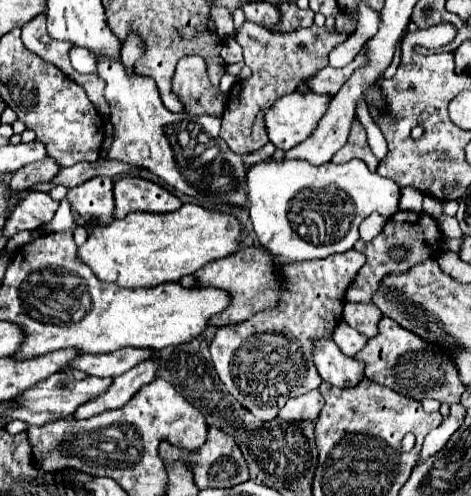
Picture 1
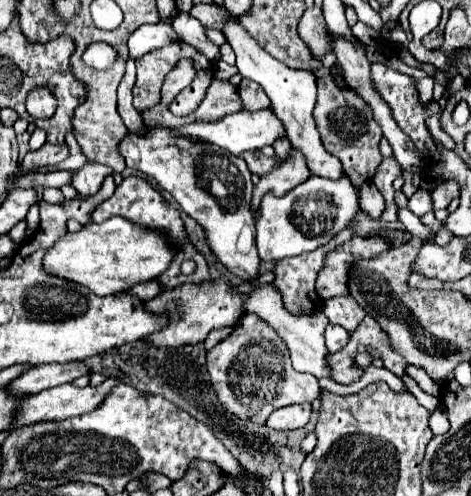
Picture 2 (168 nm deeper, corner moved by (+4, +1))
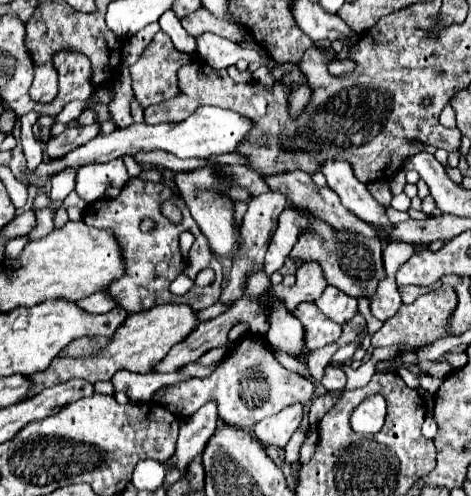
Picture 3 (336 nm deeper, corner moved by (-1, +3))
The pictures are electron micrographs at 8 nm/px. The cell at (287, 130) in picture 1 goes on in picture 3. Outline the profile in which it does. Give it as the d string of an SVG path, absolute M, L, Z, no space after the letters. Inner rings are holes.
M202 106L190 118L186 118L184 122L178 122L178 124L156 124L156 126L132 124L132 126L122 128L122 130L116 128L112 134L96 136L88 144L80 146L78 150L72 150L70 154L66 154L62 158L42 162L36 170L26 168L20 182L26 186L32 186L32 188L44 188L48 178L56 176L58 172L62 172L66 168L80 168L80 166L88 166L88 164L106 164L106 162L112 162L116 158L132 156L138 152L150 152L150 150L164 150L164 152L170 152L178 158L208 158L212 154L236 152L242 138L248 136L252 126L254 124L248 118L242 118L240 114L236 114L232 110Z

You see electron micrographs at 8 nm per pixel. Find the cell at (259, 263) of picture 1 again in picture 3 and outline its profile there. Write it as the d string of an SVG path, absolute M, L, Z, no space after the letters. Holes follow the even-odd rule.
M164 304L164 306L154 306L148 312L136 312L128 314L126 322L122 328L114 332L114 338L108 346L104 346L98 354L92 356L80 356L80 358L68 358L68 356L58 356L42 374L32 374L32 390L26 394L26 398L40 394L40 390L66 382L70 378L84 378L90 384L98 380L112 380L114 372L118 370L128 370L128 372L138 372L146 374L152 370L156 362L160 362L174 344L182 342L194 328L198 326L196 312L190 310L186 304Z

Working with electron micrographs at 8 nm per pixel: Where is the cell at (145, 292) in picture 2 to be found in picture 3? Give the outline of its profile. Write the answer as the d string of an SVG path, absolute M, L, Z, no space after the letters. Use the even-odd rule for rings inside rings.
M98 292L98 294L92 294L92 296L88 296L88 298L84 298L84 300L78 300L76 302L82 310L86 310L86 312L92 312L92 314L100 314L100 312L108 312L108 310L112 310L114 306L116 306L116 302L108 296L106 298L106 292L102 294L102 292Z

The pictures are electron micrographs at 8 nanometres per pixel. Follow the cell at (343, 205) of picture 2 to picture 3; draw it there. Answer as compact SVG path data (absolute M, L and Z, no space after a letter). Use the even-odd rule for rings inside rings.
M284 210L278 220L278 228L270 240L266 258L264 258L264 272L272 276L276 270L282 268L284 260L288 258L292 246L296 244L302 230L308 228L308 218L300 210Z

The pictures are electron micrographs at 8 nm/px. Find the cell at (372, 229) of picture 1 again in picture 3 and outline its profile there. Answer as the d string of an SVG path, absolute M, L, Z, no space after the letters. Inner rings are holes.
M252 334L240 338L234 350L222 360L222 364L208 378L192 378L182 384L169 386L160 404L178 416L188 417L194 414L208 400L218 404L218 414L224 422L238 428L252 428L260 420L278 414L282 408L300 402L306 404L314 394L314 384L308 378L302 378L274 358L268 350L268 344L262 338Z

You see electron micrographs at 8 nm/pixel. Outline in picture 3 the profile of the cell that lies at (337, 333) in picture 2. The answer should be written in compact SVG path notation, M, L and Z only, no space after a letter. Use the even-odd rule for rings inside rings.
M312 302L300 304L294 310L294 316L306 328L306 348L308 350L316 350L316 348L322 348L326 344L332 344L342 334L342 326L338 326L336 322L332 322L330 318L326 318L316 308L316 304L312 304Z

